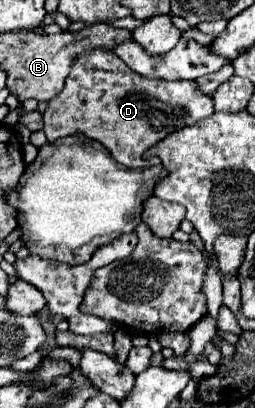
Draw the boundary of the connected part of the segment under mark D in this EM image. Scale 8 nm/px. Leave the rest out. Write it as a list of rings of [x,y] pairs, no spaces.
[[[90,50],[74,62],[64,90],[48,102],[48,110],[44,112],[44,132],[50,142],[56,142],[58,138],[82,132],[92,140],[98,140],[104,144],[112,158],[120,162],[126,168],[146,168],[148,162],[144,160],[144,152],[170,136],[172,132],[192,126],[202,118],[210,118],[214,114],[214,102],[212,96],[204,94],[198,84],[192,80],[154,80],[146,76],[138,76],[138,72],[132,72],[114,52],[104,50]]]

